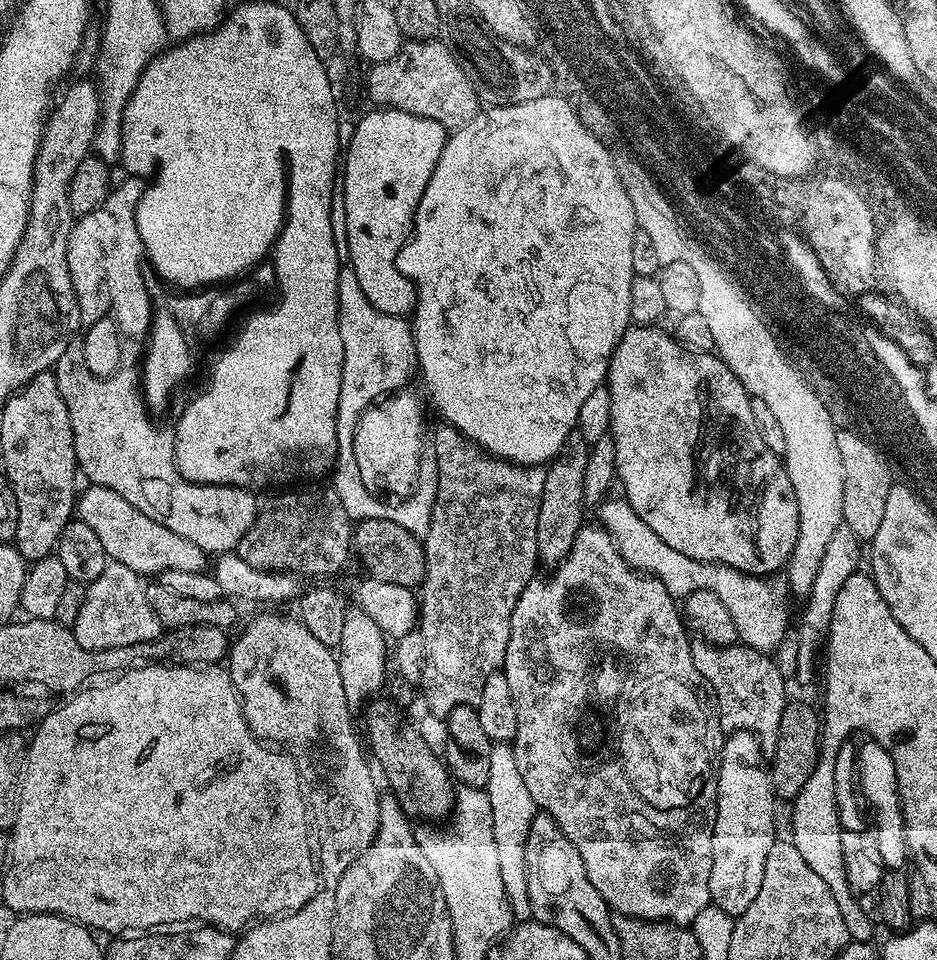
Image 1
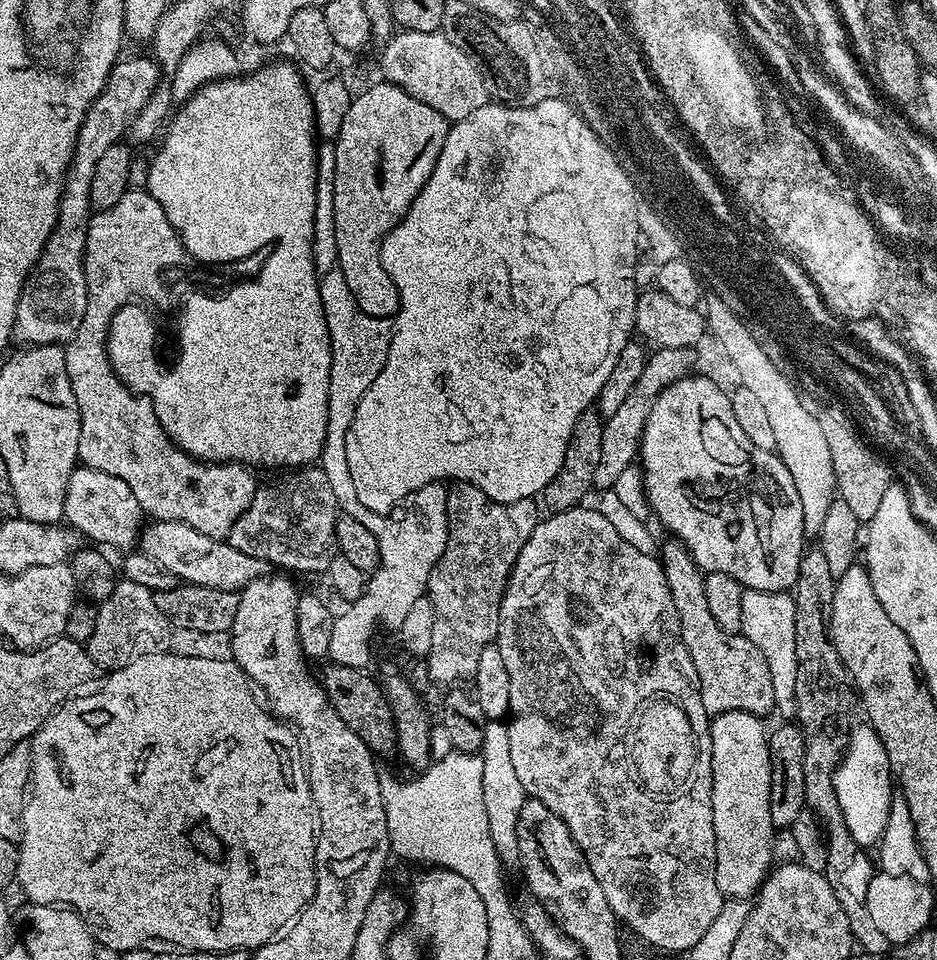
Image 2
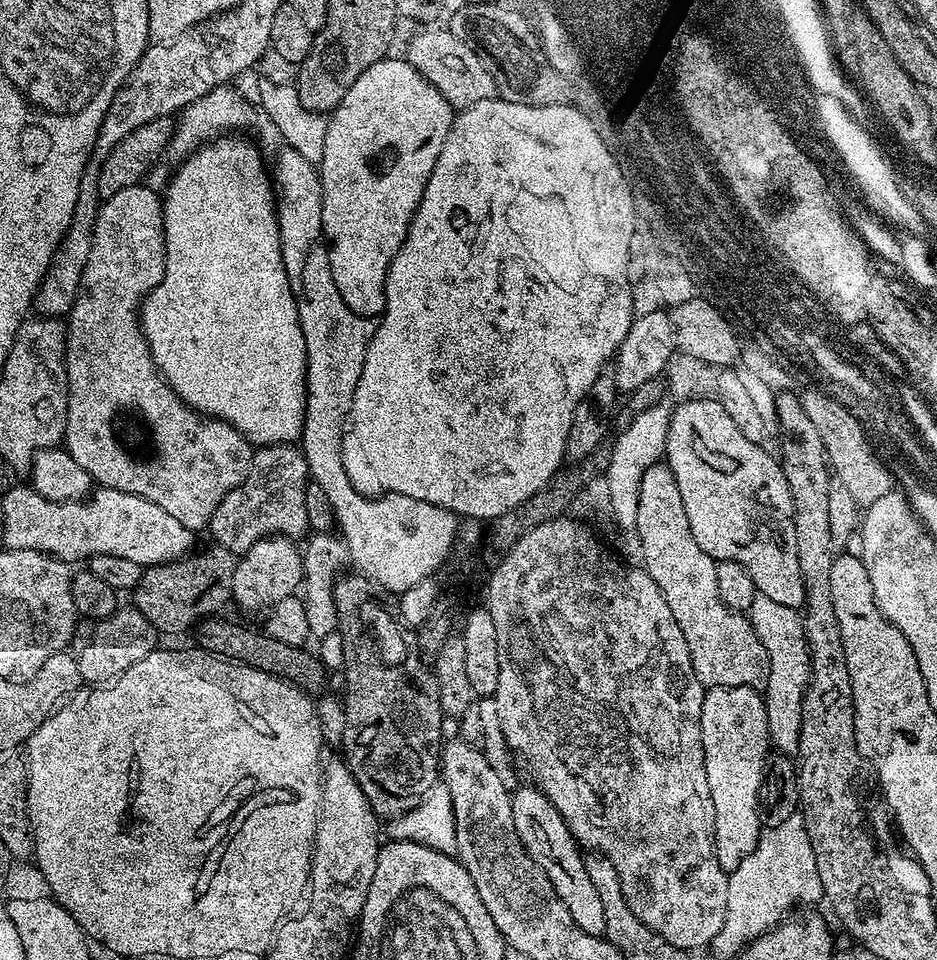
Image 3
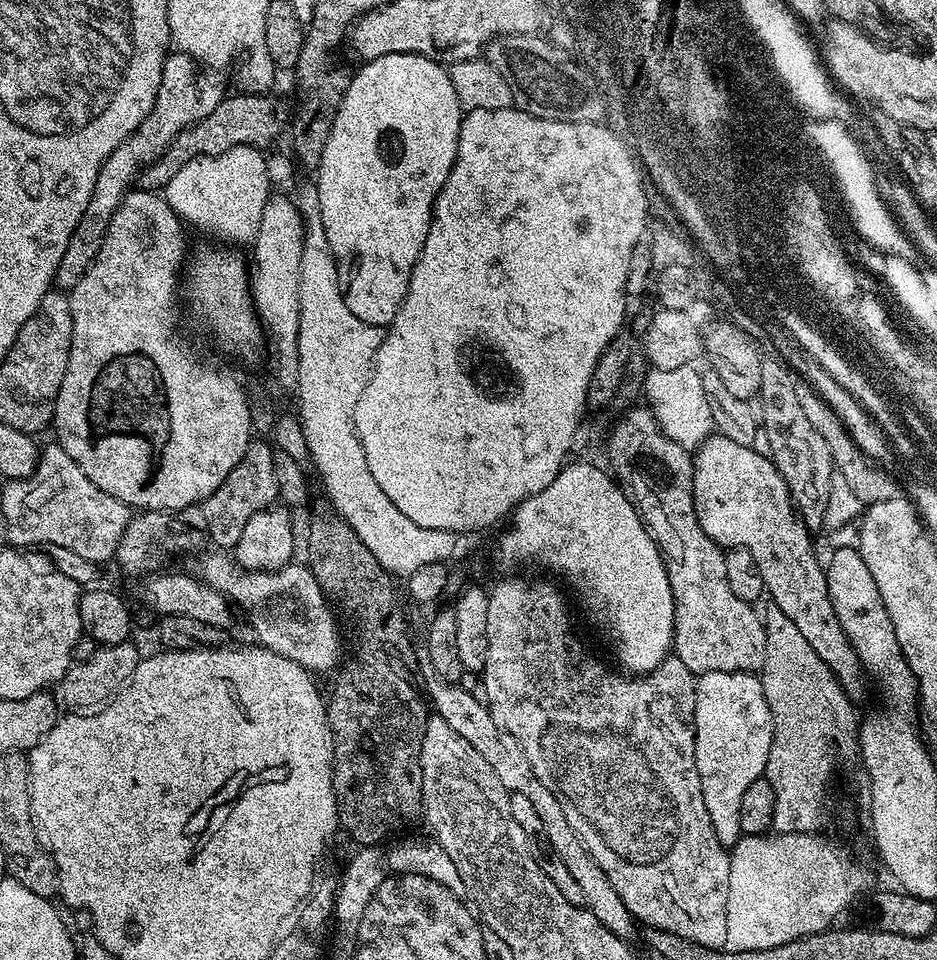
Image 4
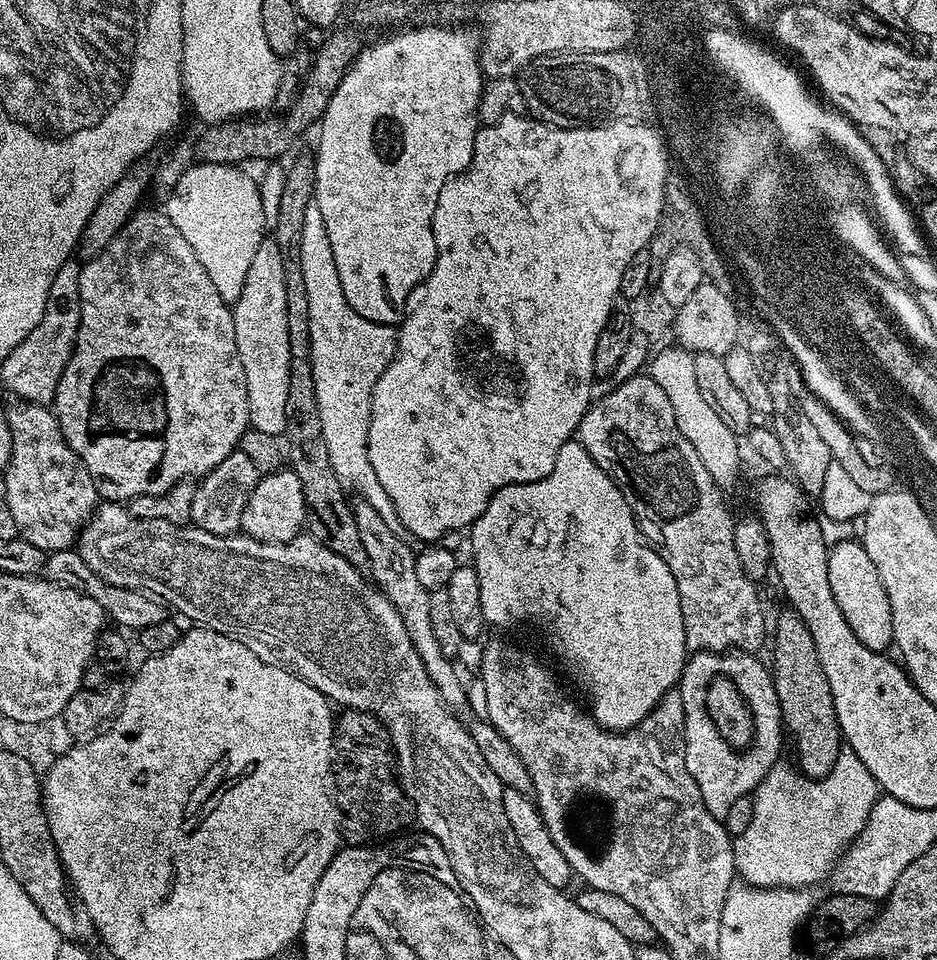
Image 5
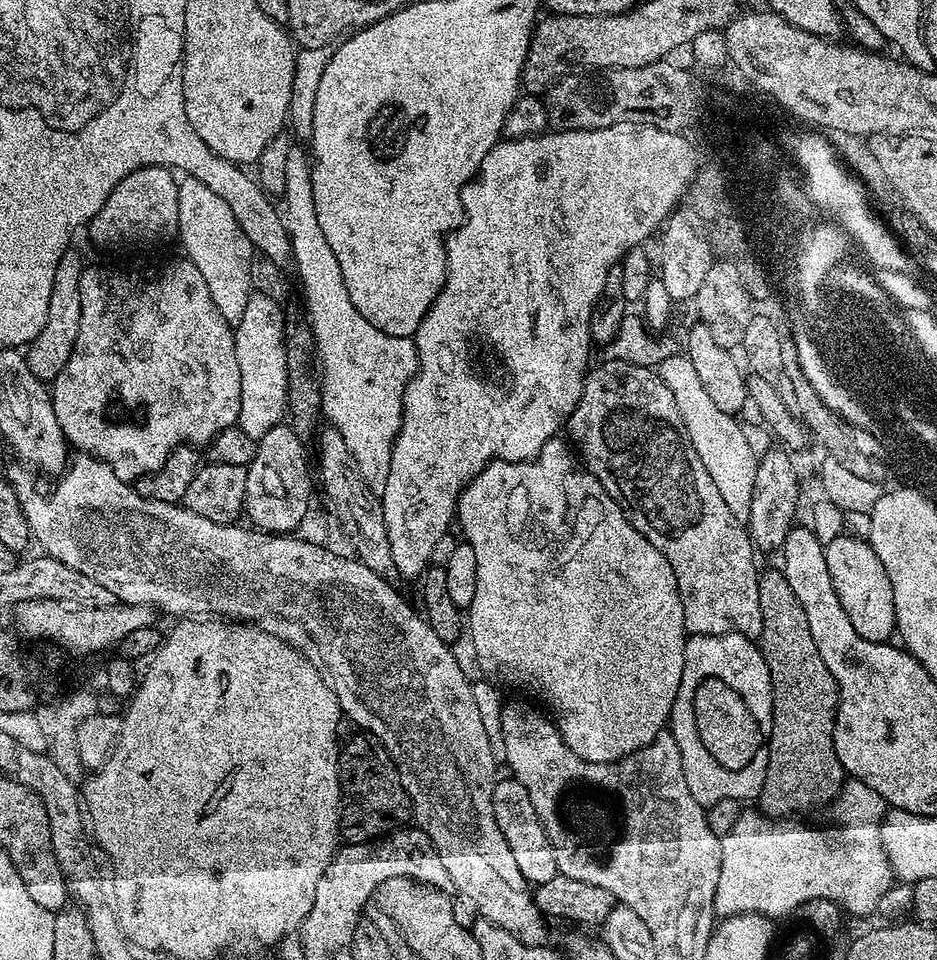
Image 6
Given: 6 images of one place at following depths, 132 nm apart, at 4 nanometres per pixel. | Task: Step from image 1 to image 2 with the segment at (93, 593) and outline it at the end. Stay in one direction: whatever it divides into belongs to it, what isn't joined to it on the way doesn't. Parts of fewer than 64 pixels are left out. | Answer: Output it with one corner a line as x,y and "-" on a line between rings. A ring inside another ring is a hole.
117,579
110,598
99,601
96,621
92,624
92,633
86,639
88,657
93,665
115,670
134,662
134,658
142,658
142,654
162,654
173,647
172,623
158,610
156,593
146,586
138,586
138,582

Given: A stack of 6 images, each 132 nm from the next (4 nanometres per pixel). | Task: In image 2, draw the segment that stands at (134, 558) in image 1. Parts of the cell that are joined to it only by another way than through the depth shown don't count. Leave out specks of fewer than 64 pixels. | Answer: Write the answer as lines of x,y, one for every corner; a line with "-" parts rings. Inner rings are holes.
77,466
72,471
70,482
66,486
64,520
81,537
89,536
92,539
89,541
100,546
109,544
112,548
128,550
137,543
141,535
140,519
142,519
142,513
138,498
134,498
130,486
126,486
122,478
114,478
114,474
106,474
102,470
83,466

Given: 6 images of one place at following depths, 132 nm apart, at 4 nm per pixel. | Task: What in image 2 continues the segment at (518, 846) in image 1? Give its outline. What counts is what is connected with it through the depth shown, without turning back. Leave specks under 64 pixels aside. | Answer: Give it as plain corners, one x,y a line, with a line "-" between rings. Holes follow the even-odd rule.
487,721
484,725
483,746
480,751
483,758
483,801
486,807
487,826
490,827
491,841
501,863
515,867
519,863
517,822
519,811
528,797
522,790
522,784
515,773
510,757
510,738
507,725
503,721

